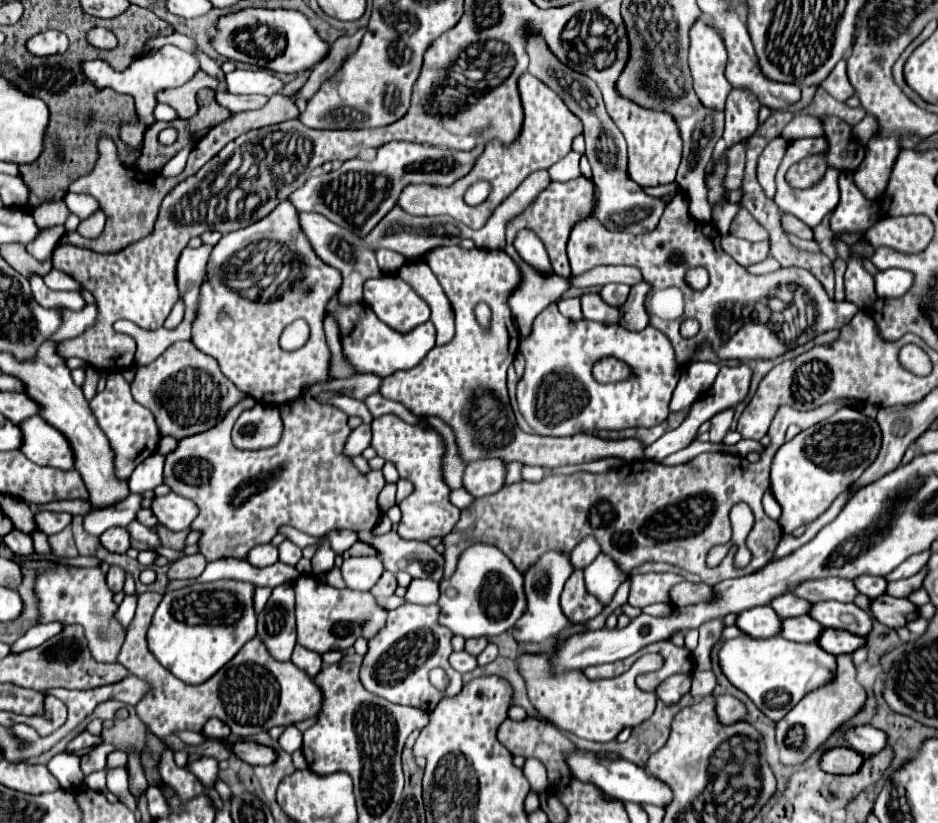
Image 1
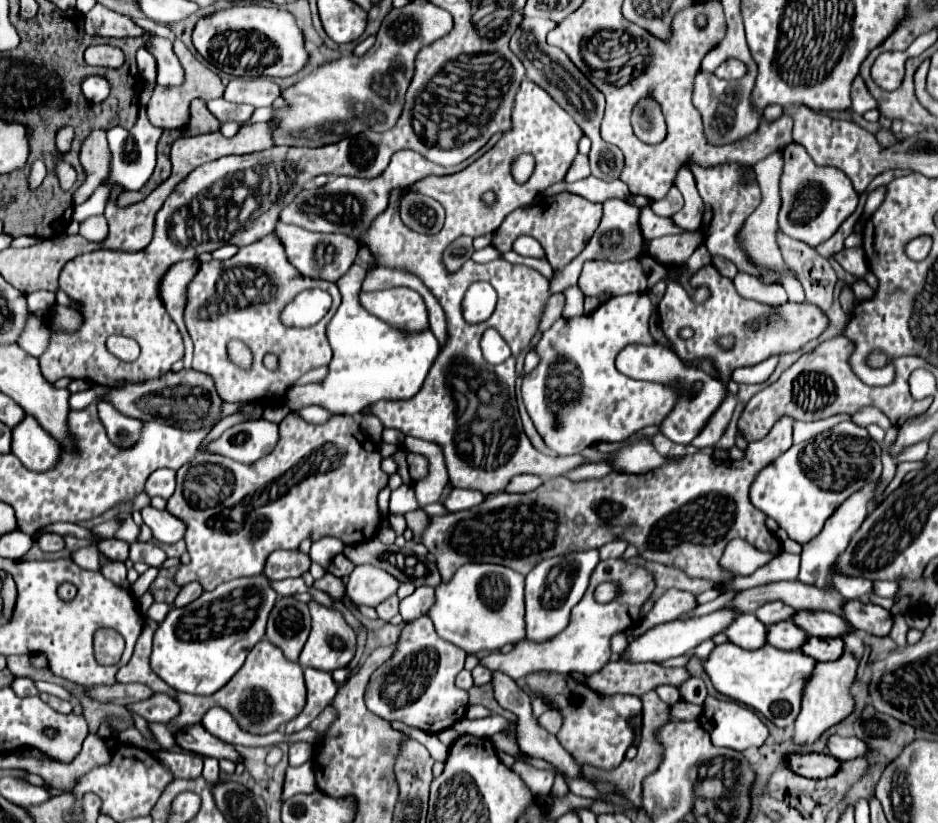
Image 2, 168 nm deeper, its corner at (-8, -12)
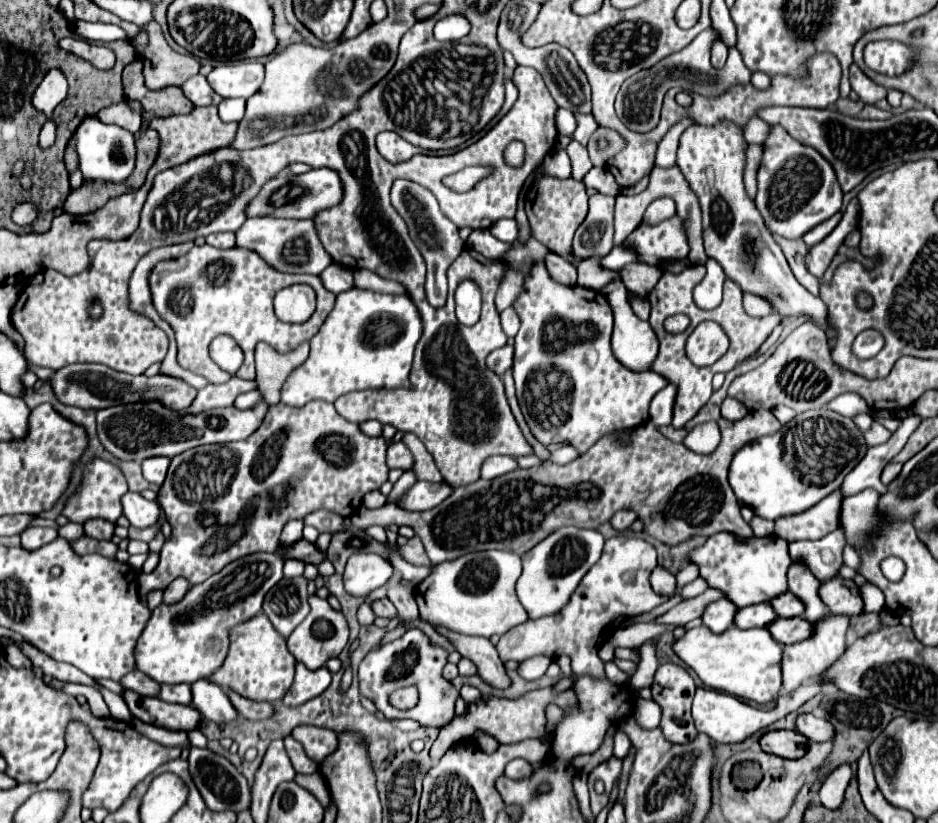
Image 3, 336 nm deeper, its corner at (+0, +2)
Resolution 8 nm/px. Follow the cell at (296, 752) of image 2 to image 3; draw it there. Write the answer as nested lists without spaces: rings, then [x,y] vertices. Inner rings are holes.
[[[285,736],[285,738],[283,738],[283,744],[285,744],[285,750],[287,750],[287,754],[289,754],[289,758],[291,758],[291,762],[293,762],[293,766],[295,766],[297,772],[301,772],[301,774],[317,772],[317,768],[319,768],[317,762],[313,762],[313,760],[305,754],[303,746],[301,746],[295,738]]]

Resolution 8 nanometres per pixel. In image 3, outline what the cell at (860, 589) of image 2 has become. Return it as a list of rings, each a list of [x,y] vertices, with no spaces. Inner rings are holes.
[[[839,524],[837,530],[827,534],[821,540],[815,542],[791,542],[789,544],[789,554],[793,560],[807,560],[807,566],[811,572],[821,580],[827,582],[839,574],[839,568],[843,566],[843,548],[845,548],[845,532],[843,526]]]

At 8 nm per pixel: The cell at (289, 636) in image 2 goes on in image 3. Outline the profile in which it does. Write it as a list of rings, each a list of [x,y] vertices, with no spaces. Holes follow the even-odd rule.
[[[281,578],[265,596],[263,612],[277,628],[283,638],[289,638],[293,628],[307,616],[307,580],[299,578]]]

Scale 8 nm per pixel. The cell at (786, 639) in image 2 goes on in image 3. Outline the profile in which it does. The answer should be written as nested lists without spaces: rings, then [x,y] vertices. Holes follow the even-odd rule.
[[[755,604],[751,608],[739,608],[739,616],[735,616],[735,626],[739,628],[767,628],[779,616],[775,614],[771,604]]]

